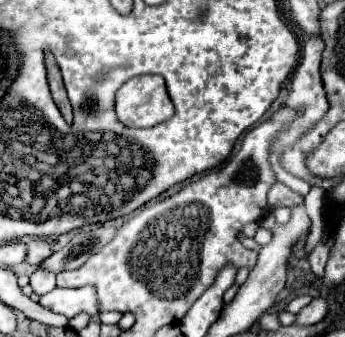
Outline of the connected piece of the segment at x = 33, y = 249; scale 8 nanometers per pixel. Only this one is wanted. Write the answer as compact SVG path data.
M34 239L28 243L28 263L30 265L40 265L48 255L52 255L50 245L44 239Z

